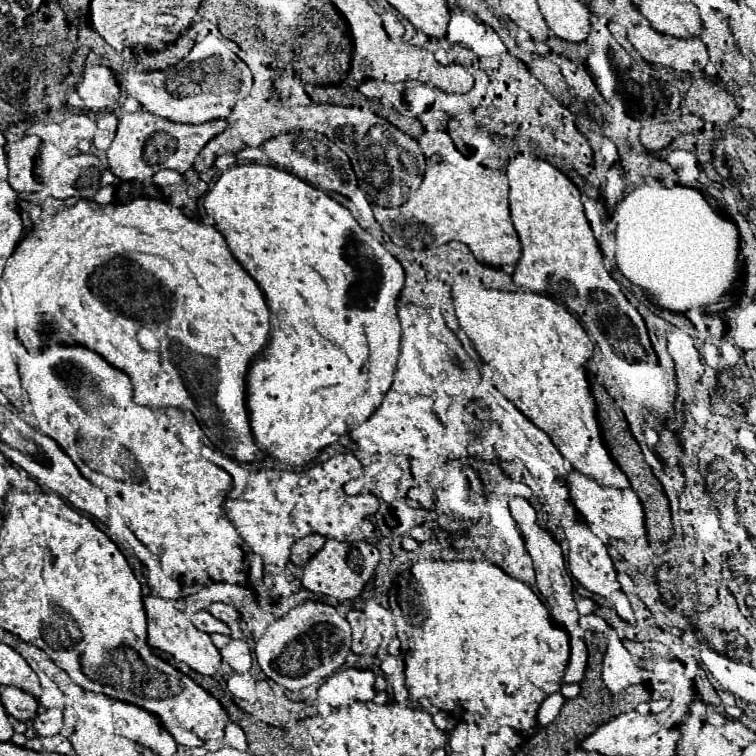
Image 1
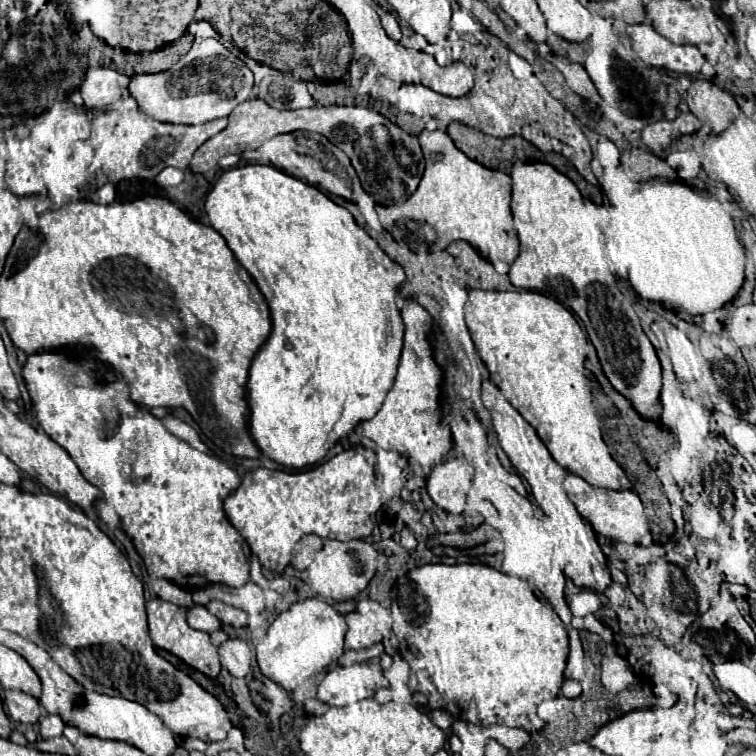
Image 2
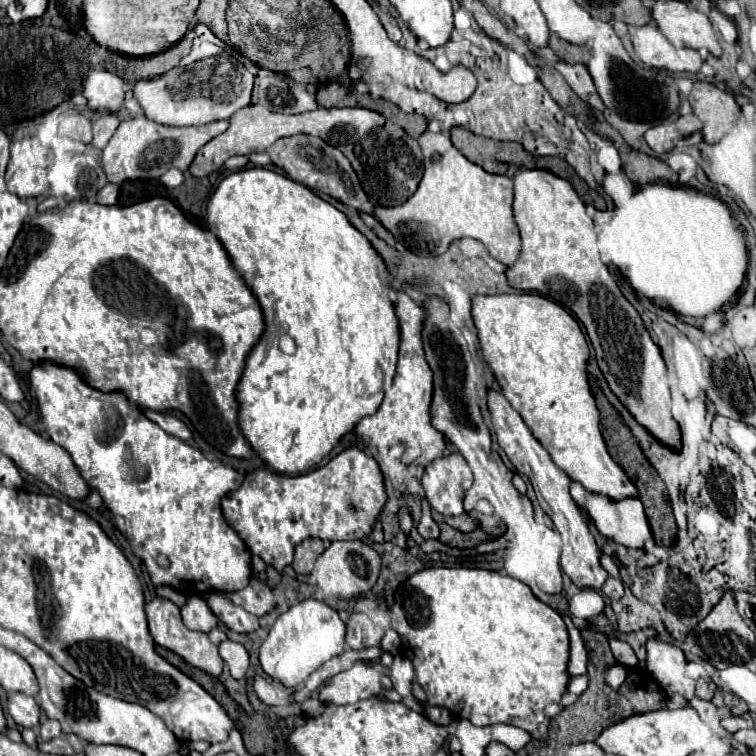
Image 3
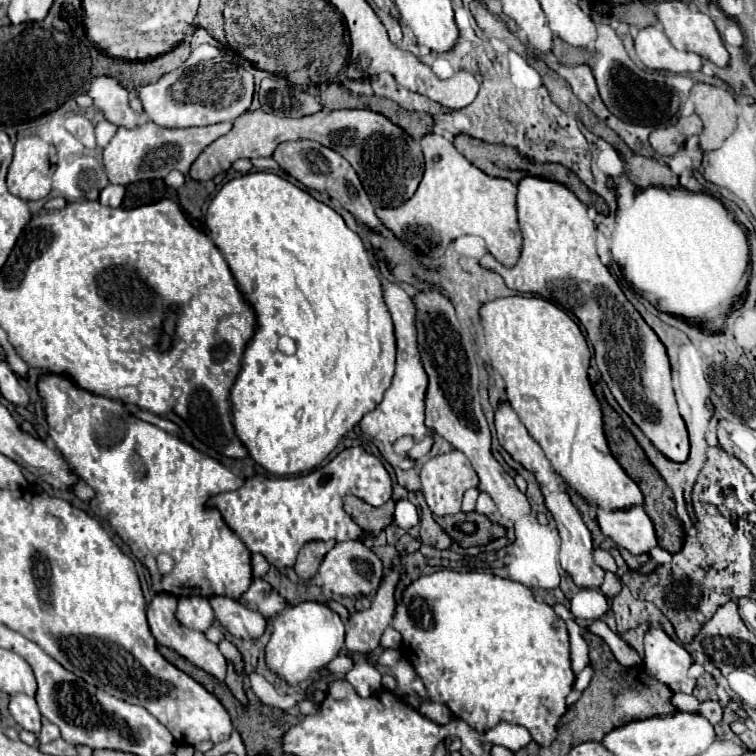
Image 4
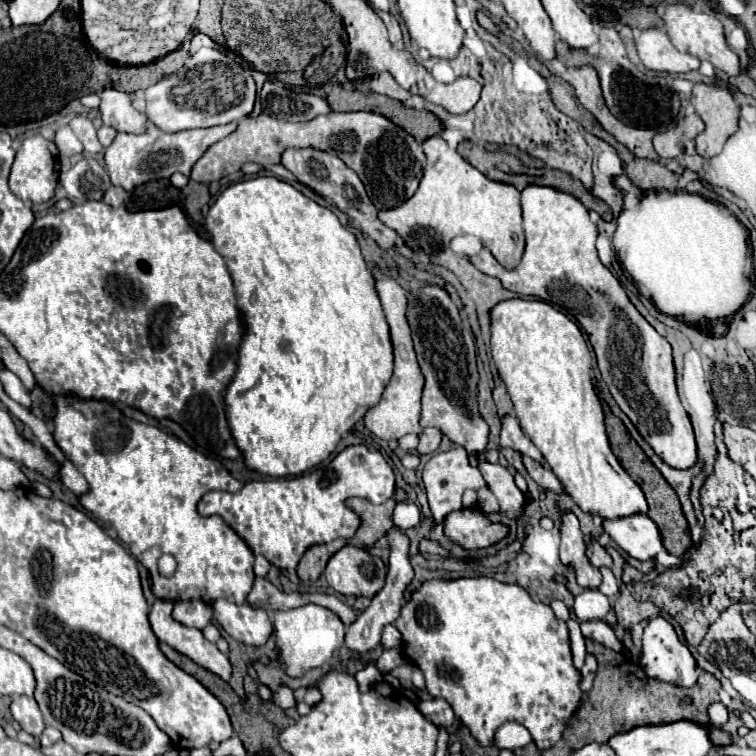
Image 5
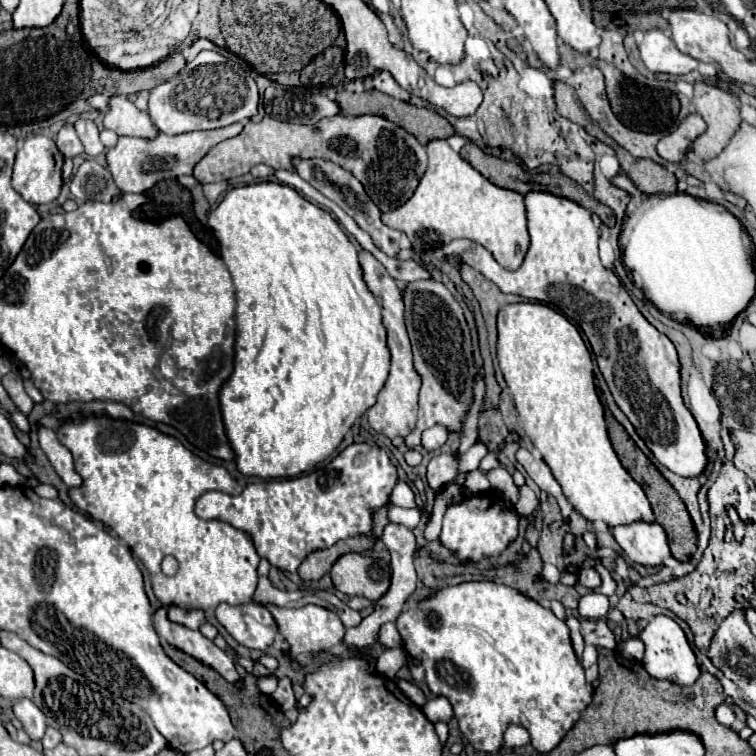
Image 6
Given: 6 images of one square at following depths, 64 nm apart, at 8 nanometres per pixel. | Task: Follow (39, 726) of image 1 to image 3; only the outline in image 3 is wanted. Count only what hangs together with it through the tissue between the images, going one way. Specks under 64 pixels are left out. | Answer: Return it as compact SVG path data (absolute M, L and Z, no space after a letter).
M44 718L42 724L40 724L40 738L44 742L52 740L52 738L58 738L62 732L60 732L60 722L58 720L50 720L50 718Z

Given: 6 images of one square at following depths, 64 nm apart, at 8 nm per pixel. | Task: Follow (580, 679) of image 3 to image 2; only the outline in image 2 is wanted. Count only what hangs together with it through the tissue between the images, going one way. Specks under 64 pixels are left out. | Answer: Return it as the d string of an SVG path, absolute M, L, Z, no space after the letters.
M566 680L562 684L562 694L566 698L578 698L580 692L582 692L582 682L578 682L578 680Z

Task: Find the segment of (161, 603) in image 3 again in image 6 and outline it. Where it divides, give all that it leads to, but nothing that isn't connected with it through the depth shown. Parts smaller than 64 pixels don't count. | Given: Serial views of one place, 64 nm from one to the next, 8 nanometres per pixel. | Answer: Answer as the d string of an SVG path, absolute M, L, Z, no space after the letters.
M160 608L154 614L154 628L160 634L160 638L168 640L172 646L208 664L210 668L216 668L216 672L220 672L220 676L224 676L228 682L240 680L234 660L224 650L220 650L212 640L202 636L198 630L190 630L190 628L184 628L182 624L170 622L166 616L166 610L168 608Z

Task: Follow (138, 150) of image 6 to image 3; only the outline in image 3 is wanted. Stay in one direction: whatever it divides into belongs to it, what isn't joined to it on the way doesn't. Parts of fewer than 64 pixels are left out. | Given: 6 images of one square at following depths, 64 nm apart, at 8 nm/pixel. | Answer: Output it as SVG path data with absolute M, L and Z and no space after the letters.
M146 116L124 120L120 122L108 146L104 148L104 154L102 154L104 172L112 184L122 184L126 180L140 180L140 178L160 178L166 170L172 168L172 164L174 168L186 172L196 152L206 142L222 134L226 128L228 128L226 120L210 122L204 126L190 126L190 128L174 128L174 126L156 124L148 120Z

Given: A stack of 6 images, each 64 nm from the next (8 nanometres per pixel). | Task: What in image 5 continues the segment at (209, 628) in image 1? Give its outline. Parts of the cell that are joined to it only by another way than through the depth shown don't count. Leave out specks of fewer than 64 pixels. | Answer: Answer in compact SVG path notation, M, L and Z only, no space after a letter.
M200 600L176 602L174 610L172 610L172 618L176 618L184 626L202 630L212 620L212 608Z

